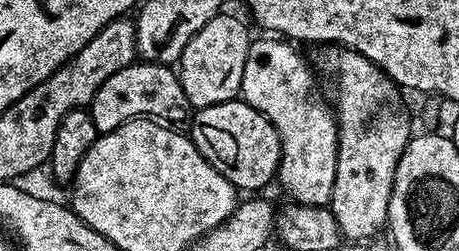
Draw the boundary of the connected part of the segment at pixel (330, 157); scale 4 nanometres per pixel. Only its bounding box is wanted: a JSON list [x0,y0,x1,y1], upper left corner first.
[240,41,338,207]

